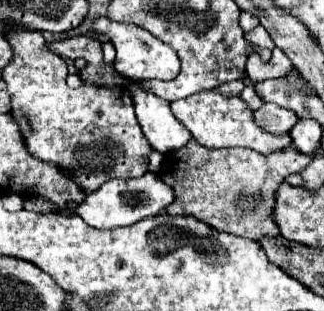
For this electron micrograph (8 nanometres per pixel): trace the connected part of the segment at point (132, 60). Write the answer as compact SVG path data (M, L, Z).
M99 17L93 21L93 33L101 33L107 35L107 39L115 45L117 49L117 73L125 75L127 79L153 79L153 73L179 73L181 63L179 57L173 49L169 49L169 45L165 45L163 41L153 39L153 35L149 35L149 31L143 31L139 27L133 25L123 25L123 23L113 23L107 17Z

